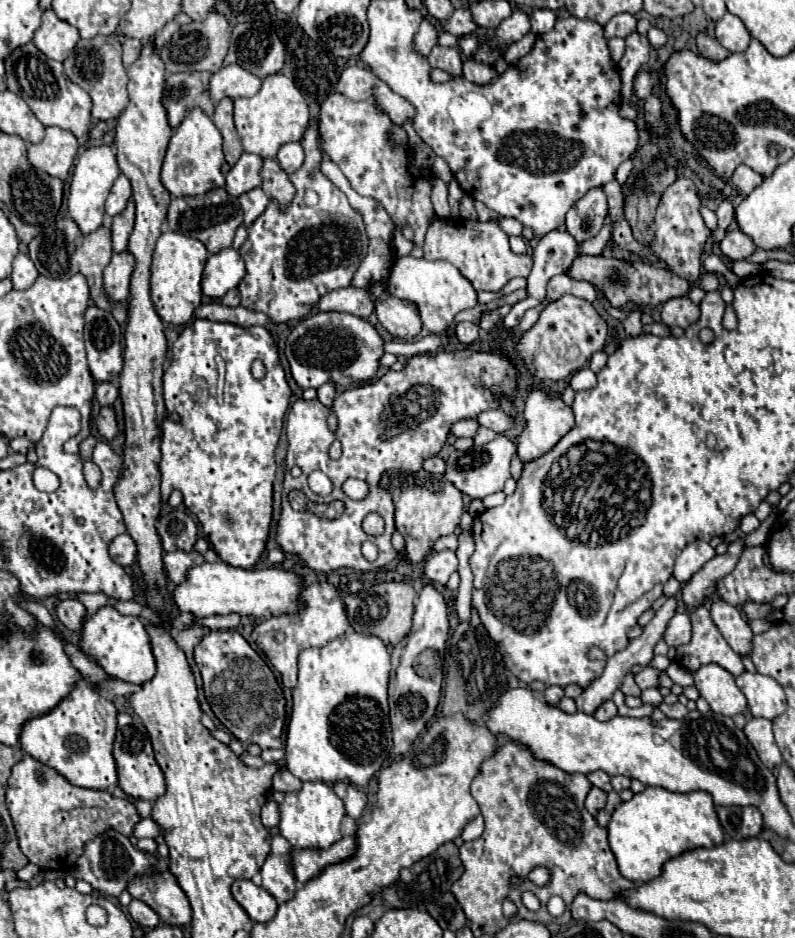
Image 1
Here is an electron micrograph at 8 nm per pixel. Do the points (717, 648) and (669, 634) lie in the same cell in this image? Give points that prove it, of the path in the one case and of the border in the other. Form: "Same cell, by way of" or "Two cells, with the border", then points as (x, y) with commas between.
Two cells, with the border (675, 648), (681, 647), (682, 645), (685, 645), (686, 643), (689, 643), (691, 641), (692, 630), (689, 614)

